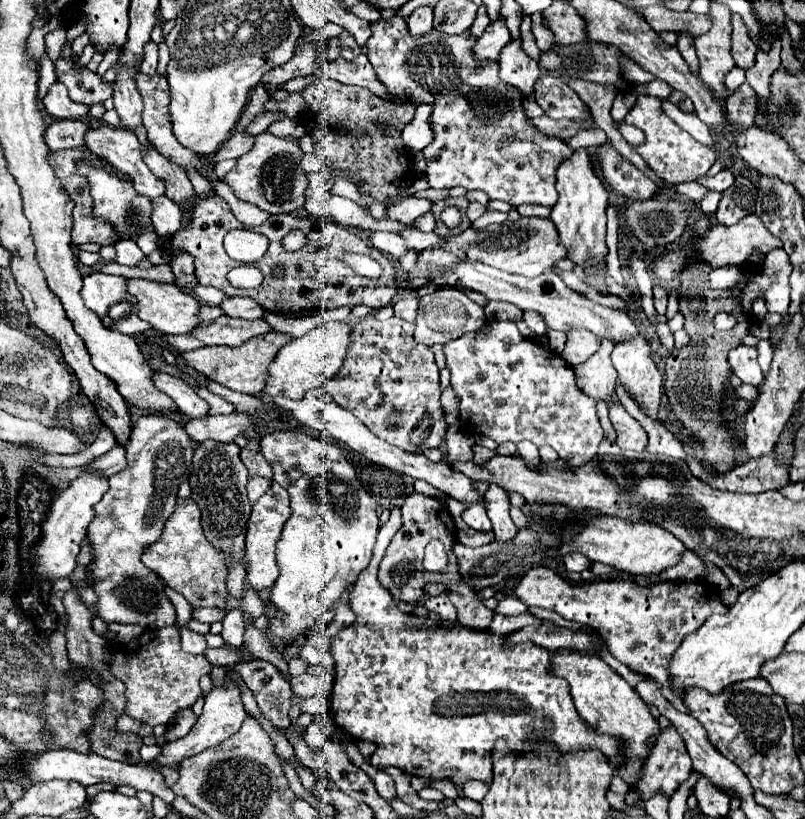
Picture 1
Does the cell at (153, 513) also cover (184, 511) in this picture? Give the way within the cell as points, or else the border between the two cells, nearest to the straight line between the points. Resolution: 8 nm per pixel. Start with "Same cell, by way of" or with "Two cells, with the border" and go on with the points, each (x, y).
Two cells, with the border (148, 568), (141, 560), (142, 551), (159, 540), (164, 523), (174, 512), (176, 499), (178, 498)

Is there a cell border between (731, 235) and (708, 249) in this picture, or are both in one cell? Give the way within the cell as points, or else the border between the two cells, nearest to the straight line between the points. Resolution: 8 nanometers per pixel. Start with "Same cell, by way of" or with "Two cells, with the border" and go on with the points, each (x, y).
Same cell, by way of (715, 239)

